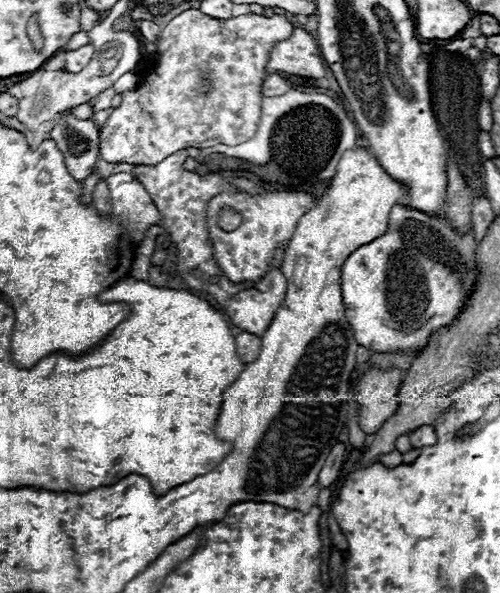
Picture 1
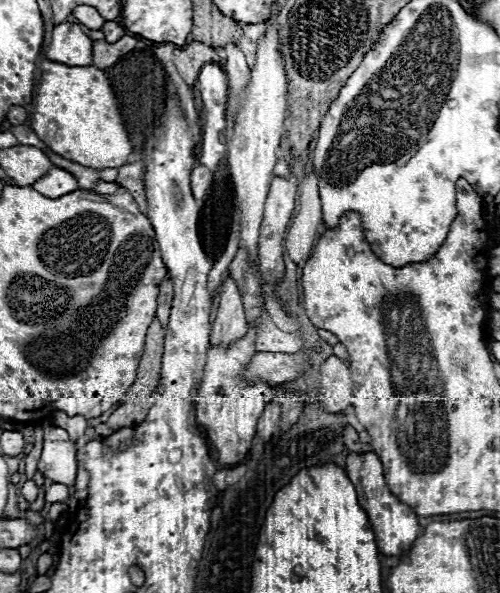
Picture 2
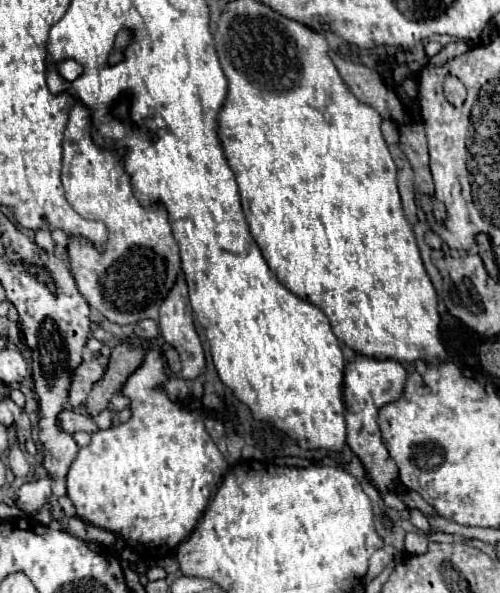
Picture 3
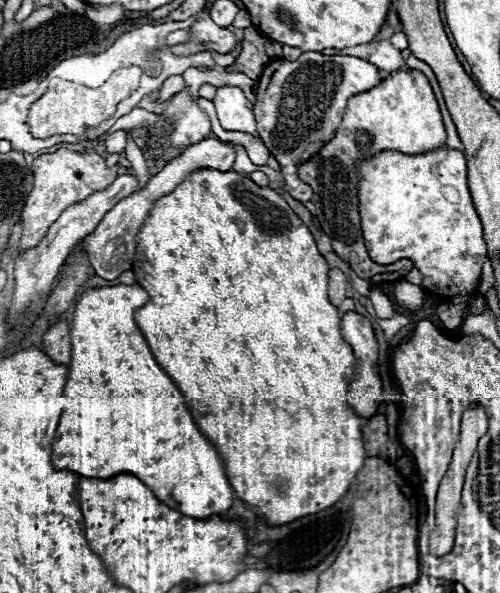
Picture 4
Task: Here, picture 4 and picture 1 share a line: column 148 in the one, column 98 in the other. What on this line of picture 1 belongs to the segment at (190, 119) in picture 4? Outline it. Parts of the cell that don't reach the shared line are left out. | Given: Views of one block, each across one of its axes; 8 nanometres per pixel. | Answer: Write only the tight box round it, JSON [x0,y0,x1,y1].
[50,114,100,182]

